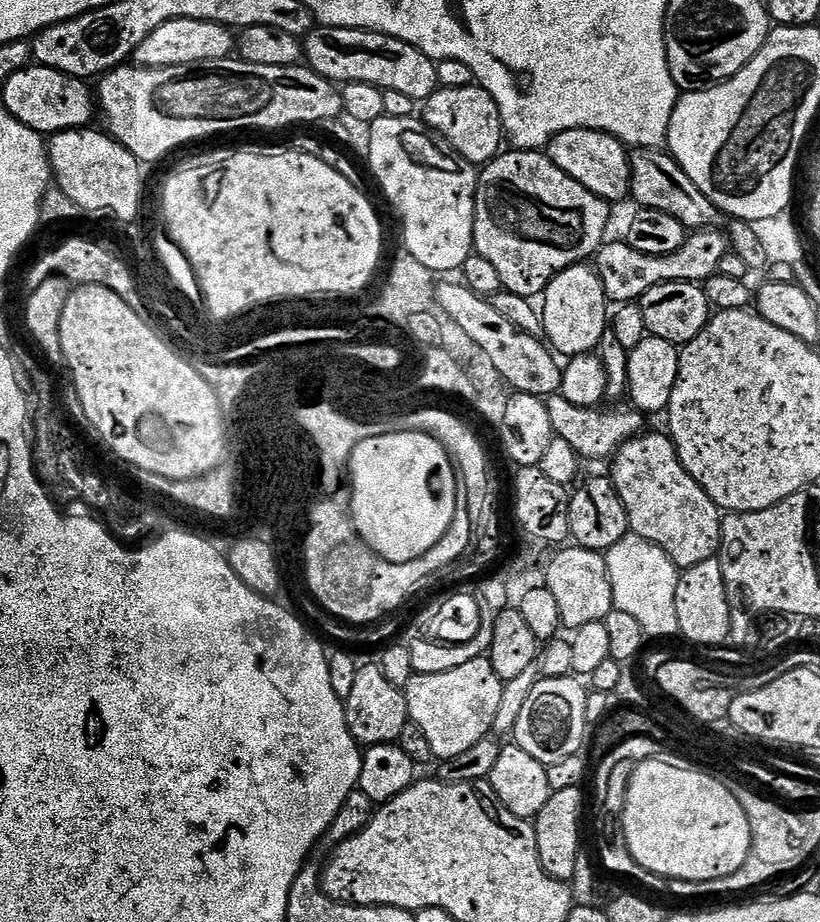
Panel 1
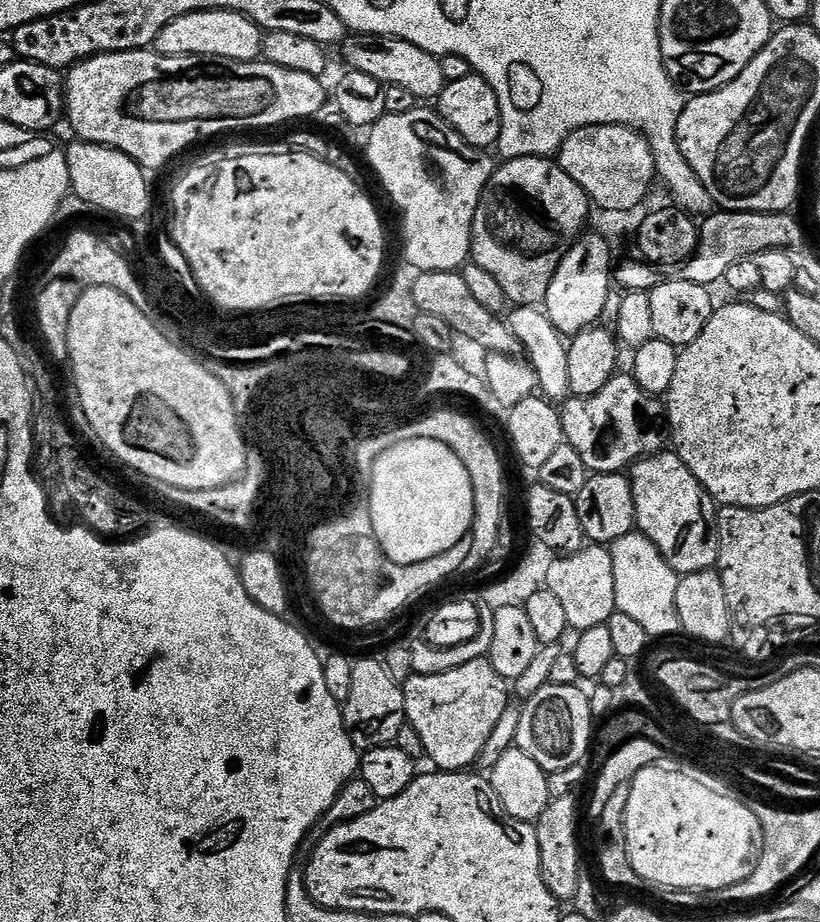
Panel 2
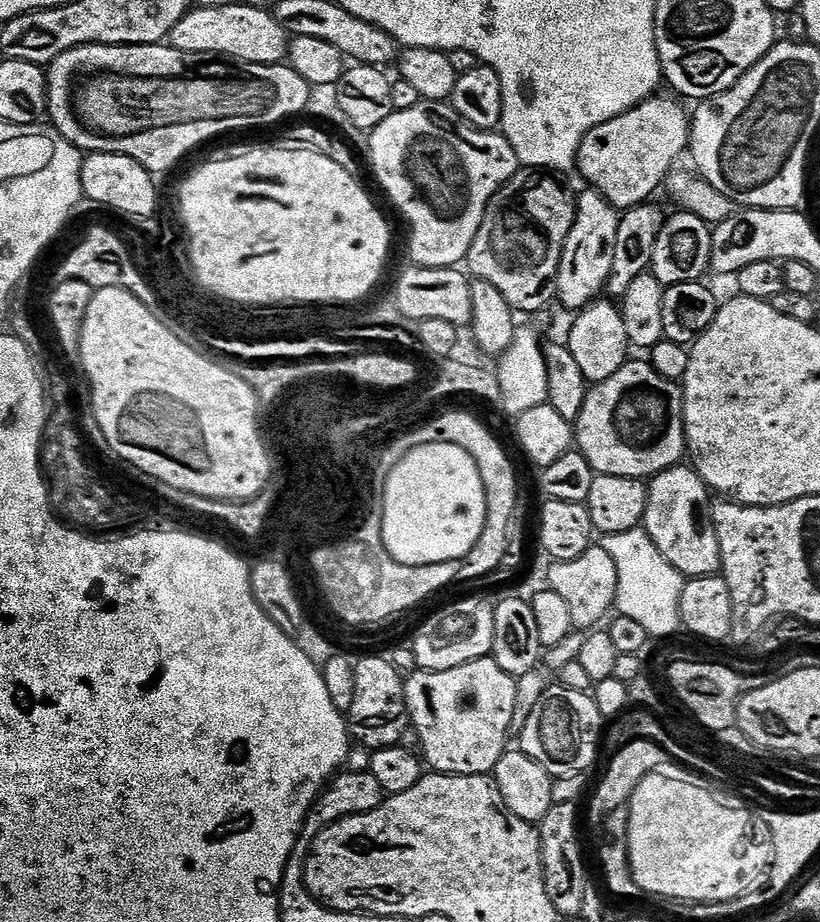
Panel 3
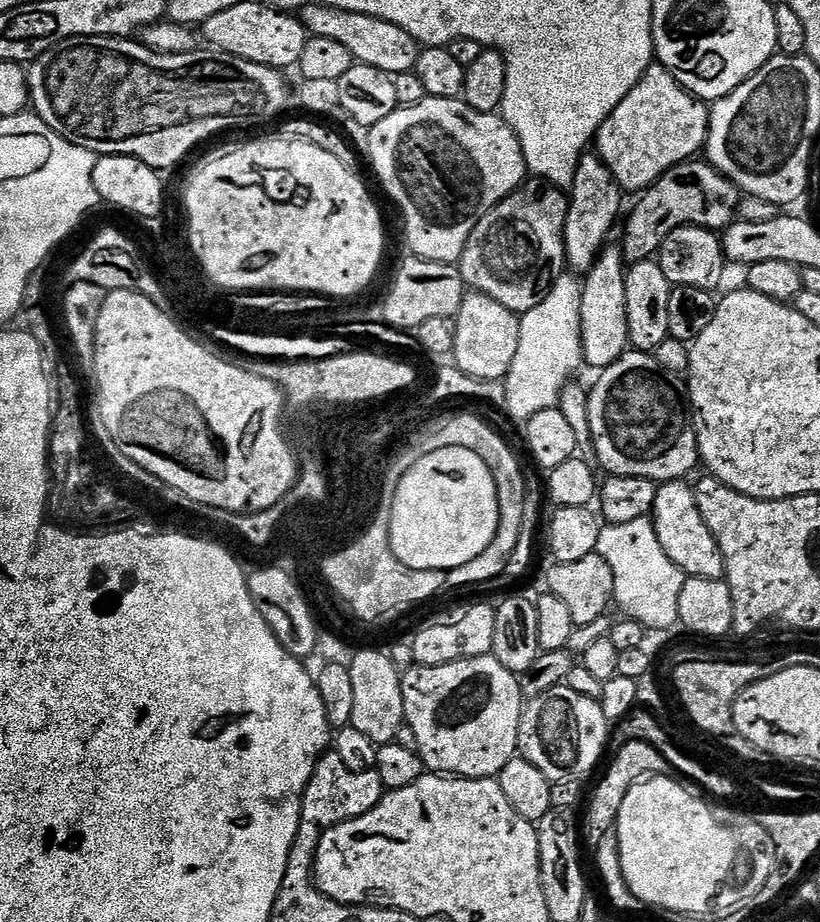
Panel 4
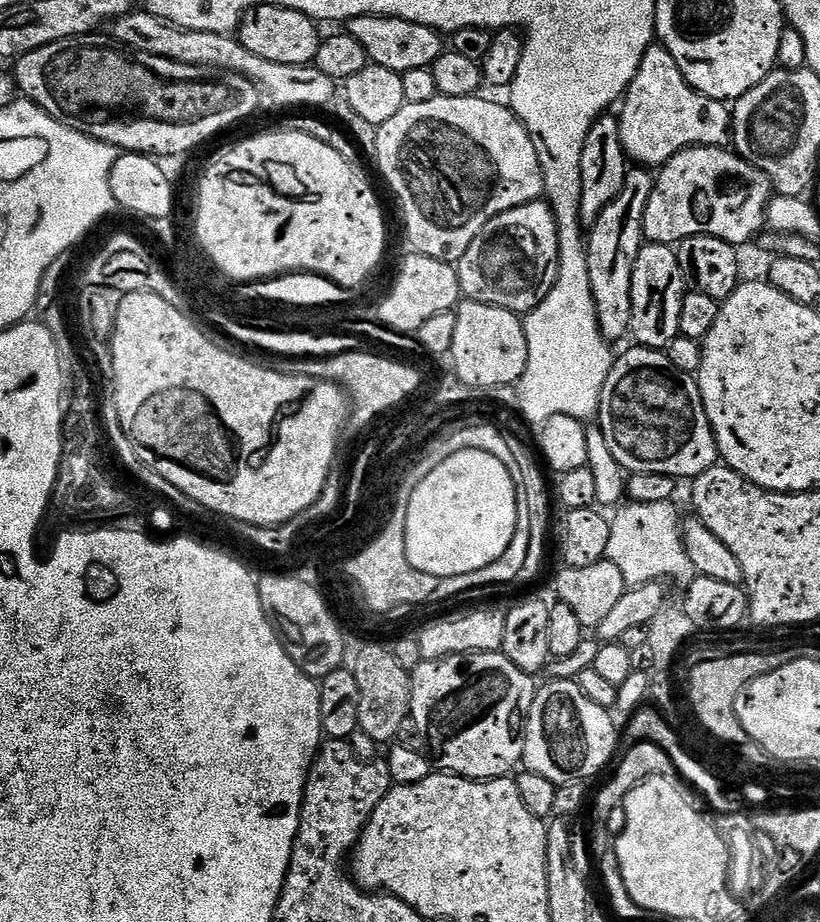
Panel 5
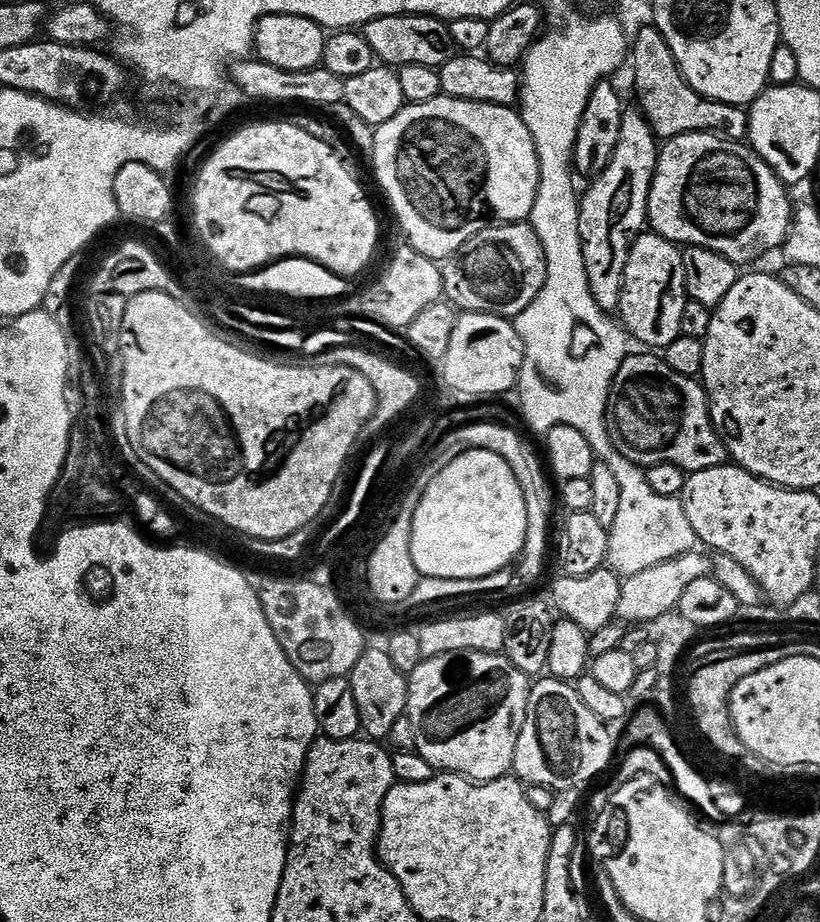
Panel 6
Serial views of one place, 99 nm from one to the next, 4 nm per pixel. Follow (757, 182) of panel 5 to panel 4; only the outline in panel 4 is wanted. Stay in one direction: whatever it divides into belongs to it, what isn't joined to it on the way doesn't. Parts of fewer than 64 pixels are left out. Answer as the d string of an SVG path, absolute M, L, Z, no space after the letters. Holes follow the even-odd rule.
M685 162L660 176L639 197L636 209L624 224L624 241L618 244L623 259L629 265L653 259L659 253L666 234L687 224L699 228L723 230L737 219L742 193L707 162Z

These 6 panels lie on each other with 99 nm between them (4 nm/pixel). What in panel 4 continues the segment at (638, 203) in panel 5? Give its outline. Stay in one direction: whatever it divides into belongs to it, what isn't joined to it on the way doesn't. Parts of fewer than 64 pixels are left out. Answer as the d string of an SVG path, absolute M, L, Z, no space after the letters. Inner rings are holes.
M606 246L582 280L580 294L580 341L587 367L603 370L629 351L626 314L626 264L619 247Z

